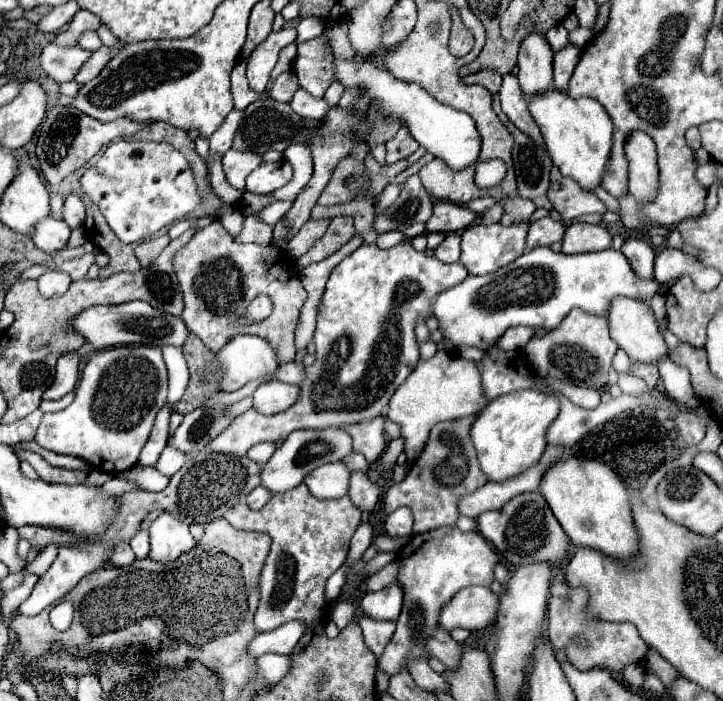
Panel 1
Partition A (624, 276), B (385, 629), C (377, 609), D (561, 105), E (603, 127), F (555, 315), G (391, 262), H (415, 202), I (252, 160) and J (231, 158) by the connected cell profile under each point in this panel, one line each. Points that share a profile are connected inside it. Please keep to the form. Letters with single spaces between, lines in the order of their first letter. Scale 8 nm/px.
A F
B
C
D E
G
H
I J

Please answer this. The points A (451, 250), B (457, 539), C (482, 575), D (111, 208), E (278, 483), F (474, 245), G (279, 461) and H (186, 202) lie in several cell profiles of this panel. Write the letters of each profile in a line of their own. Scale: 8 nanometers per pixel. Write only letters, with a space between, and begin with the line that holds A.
A
B C
D H
E G
F

